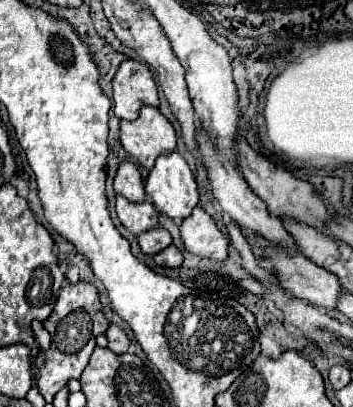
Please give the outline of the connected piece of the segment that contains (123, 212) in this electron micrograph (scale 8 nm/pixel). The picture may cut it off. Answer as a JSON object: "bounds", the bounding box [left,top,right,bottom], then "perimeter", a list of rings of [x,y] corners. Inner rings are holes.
{"bounds":[116,195,158,237],"perimeter":[[[116,195],[116,213],[120,223],[136,237],[144,231],[158,227],[158,211],[150,201],[130,203],[128,199]]]}

